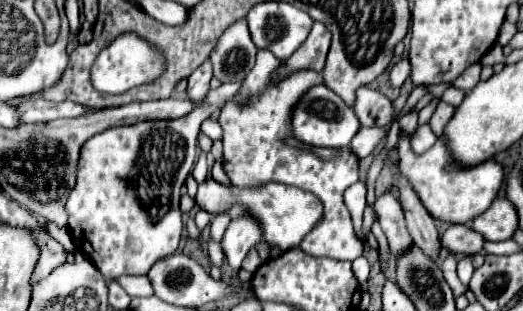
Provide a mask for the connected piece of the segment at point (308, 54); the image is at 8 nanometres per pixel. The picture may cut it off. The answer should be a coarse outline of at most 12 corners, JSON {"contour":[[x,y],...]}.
{"contour":[[314,23],[308,43],[272,73],[276,85],[292,73],[326,63],[332,33],[324,23]]}

